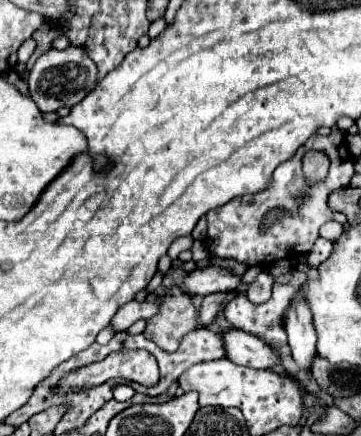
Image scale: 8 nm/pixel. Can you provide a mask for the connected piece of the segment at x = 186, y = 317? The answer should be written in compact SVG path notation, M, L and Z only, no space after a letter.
M179 287L165 289L159 313L147 321L143 335L167 353L177 351L181 339L197 325L197 311L191 297Z

